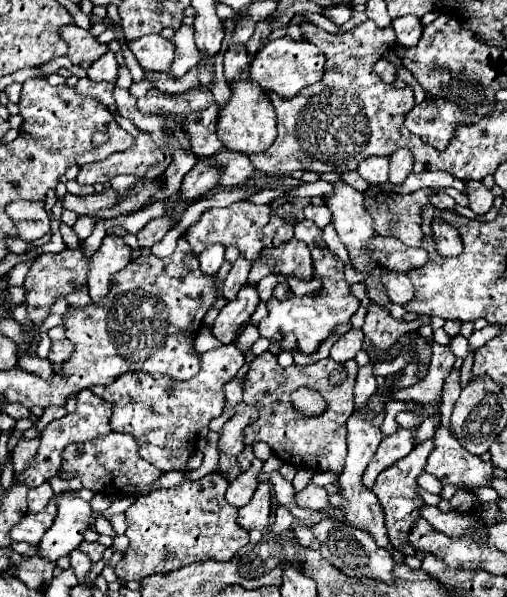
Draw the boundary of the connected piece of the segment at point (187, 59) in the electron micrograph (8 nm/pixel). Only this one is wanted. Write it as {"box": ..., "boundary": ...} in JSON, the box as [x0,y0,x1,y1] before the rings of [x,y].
{"box":[170,25,202,77],"boundary":[[[182,25],[176,31],[176,35],[172,37],[172,43],[176,45],[176,57],[174,57],[170,75],[182,77],[186,71],[190,71],[202,59],[202,51],[196,47],[194,29],[190,25]]]}

